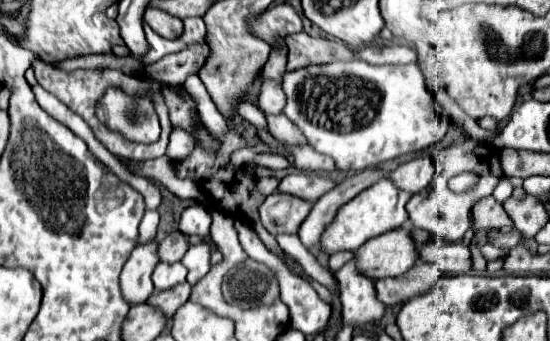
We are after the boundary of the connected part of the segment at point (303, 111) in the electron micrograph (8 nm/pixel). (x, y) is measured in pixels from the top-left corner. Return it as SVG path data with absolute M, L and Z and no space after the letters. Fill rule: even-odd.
M355 58L349 62L305 66L293 72L285 72L283 90L287 94L287 104L283 110L287 118L291 118L297 124L307 142L317 152L331 156L339 170L365 170L371 164L379 164L409 152L423 150L431 144L441 142L449 128L449 116L445 112L437 112L435 98L427 90L425 76L417 64L371 66L365 60ZM307 76L315 78L307 82Z

